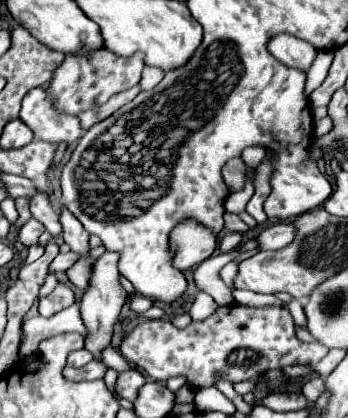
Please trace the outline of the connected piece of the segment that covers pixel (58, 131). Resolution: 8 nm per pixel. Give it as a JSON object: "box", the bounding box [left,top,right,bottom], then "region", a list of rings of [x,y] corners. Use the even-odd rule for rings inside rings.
{"box":[19,88,83,144],"region":[[[33,88],[25,94],[19,118],[33,130],[35,138],[45,142],[73,144],[83,136],[79,118],[65,118],[63,114],[57,114],[57,110],[53,110],[53,100],[43,88]]]}

